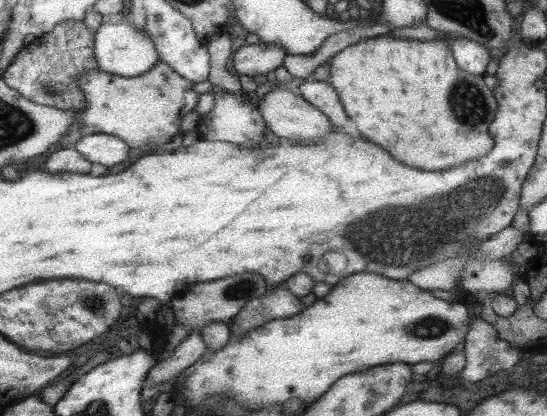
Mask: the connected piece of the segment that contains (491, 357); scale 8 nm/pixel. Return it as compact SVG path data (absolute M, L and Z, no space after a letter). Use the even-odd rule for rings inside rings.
M470 319L464 336L465 365L460 378L477 381L512 368L522 357L519 348L511 347L496 336L496 331L480 319Z

